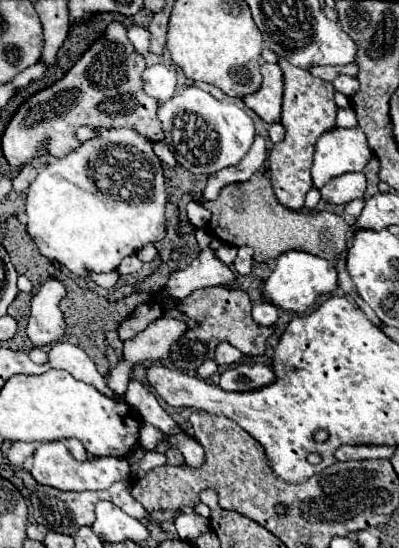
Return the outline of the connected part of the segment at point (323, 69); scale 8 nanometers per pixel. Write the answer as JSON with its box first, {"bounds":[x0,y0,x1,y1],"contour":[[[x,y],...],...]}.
{"bounds":[310,64,358,82],"contour":[[[354,64],[350,66],[312,66],[310,68],[310,74],[320,78],[320,80],[326,80],[326,82],[332,82],[338,74],[350,74],[350,76],[356,76],[358,74],[358,68]]]}

